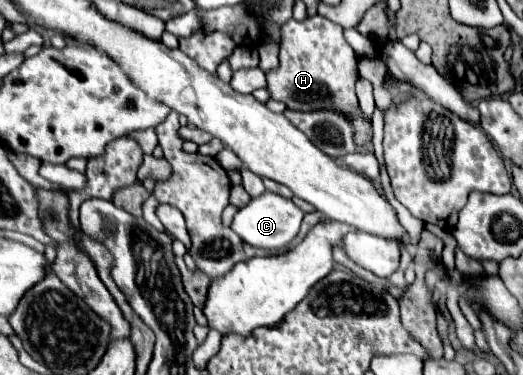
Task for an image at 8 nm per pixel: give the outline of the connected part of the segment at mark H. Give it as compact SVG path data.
M312 16L302 22L290 18L282 26L280 42L280 66L266 74L268 90L274 100L284 102L290 110L310 112L330 108L342 112L350 124L354 124L354 142L358 148L372 142L372 122L364 118L354 84L358 80L358 56L344 38L344 28L324 20L324 16Z

